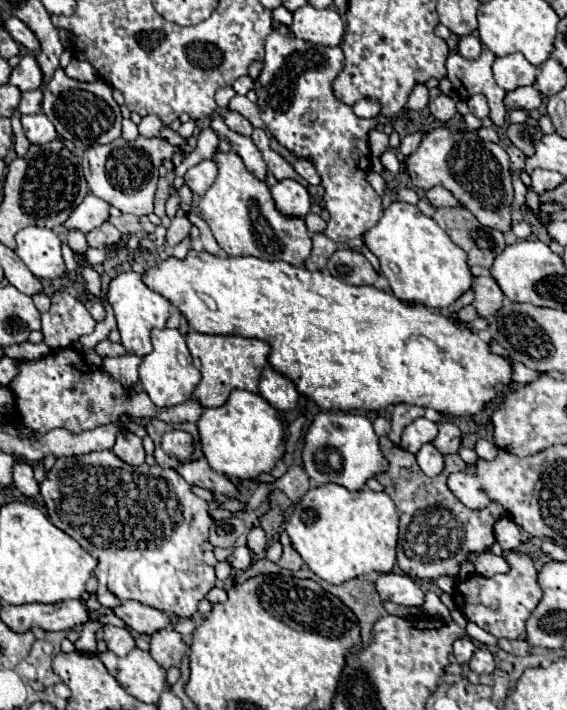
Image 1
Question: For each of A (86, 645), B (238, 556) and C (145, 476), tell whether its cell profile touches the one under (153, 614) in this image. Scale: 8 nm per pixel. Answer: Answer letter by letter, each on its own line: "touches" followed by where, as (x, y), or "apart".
A: touches (120, 618)
B: apart
C: touches (149, 606)

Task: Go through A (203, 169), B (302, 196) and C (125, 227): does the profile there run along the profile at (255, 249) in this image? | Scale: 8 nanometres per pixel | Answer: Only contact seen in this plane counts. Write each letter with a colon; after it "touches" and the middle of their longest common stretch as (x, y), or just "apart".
A: touches (215, 177)
B: touches (279, 210)
C: apart

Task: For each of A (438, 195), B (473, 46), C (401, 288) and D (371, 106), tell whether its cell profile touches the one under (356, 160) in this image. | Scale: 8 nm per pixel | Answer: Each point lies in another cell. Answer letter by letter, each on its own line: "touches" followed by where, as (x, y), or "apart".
A: apart
B: apart
C: touches (374, 224)
D: touches (361, 117)

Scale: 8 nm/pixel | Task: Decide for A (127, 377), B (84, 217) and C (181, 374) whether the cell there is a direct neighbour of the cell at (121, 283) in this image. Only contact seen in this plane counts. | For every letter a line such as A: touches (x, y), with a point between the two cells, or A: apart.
A: touches (135, 354)
B: apart
C: touches (151, 339)

